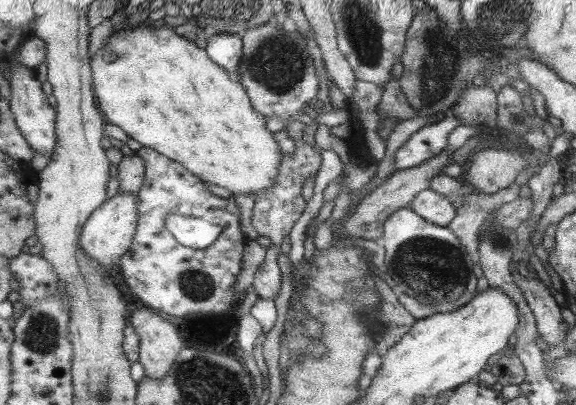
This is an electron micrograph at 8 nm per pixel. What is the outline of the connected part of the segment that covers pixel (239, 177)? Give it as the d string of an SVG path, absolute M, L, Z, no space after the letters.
M143 22L137 27L127 27L125 24L120 24L115 27L115 30L107 38L106 44L98 50L92 60L92 77L93 90L96 90L97 102L100 105L101 114L105 115L109 124L115 124L125 132L128 138L139 142L140 146L156 150L159 154L165 155L165 158L173 159L173 162L181 163L190 172L196 174L197 178L204 178L205 183L225 188L231 194L251 194L255 197L259 191L269 189L273 185L273 180L276 179L279 172L282 154L279 154L279 146L273 140L273 134L269 134L265 126L266 118L259 114L253 108L251 100L248 98L248 93L241 86L241 83L228 74L224 67L217 66L211 59L208 58L207 52L197 48L195 44L175 36L171 32L171 28L157 28L157 22Z

